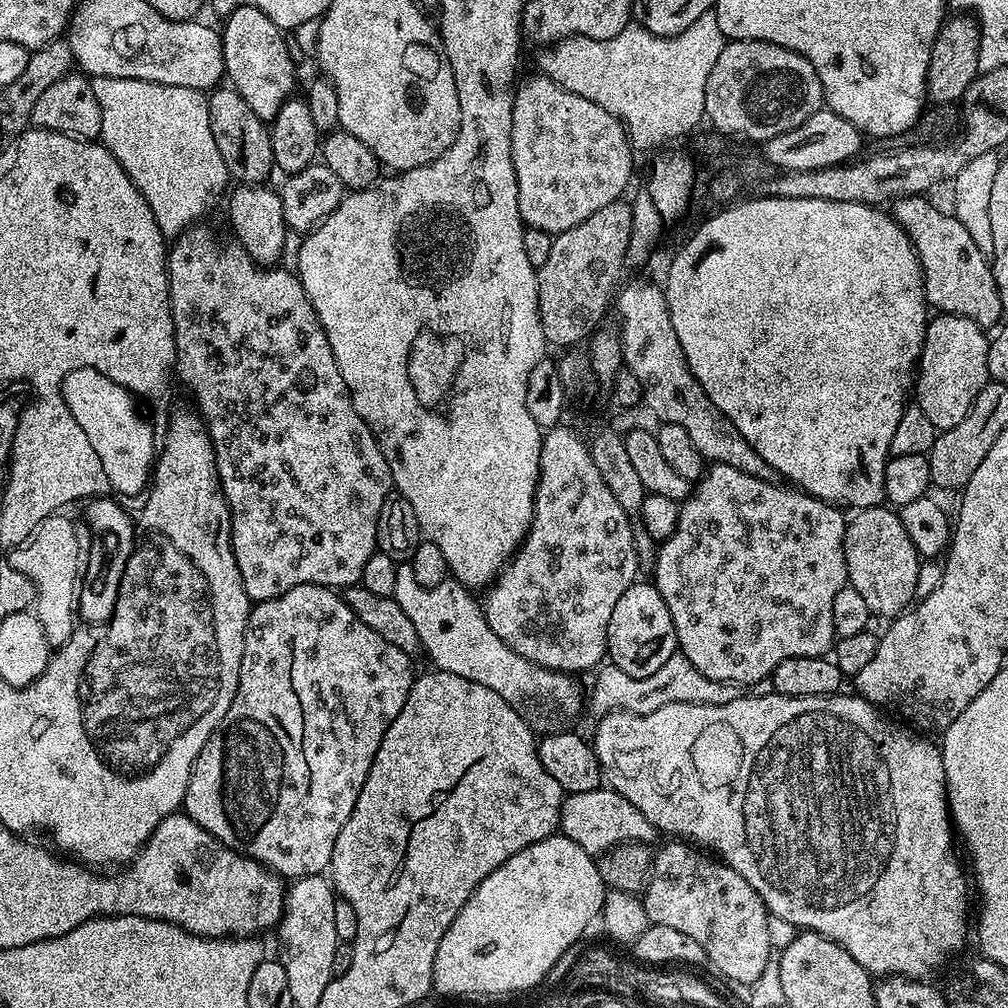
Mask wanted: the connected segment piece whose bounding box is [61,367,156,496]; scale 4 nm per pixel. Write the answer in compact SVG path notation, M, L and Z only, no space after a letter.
M92 367L71 371L61 388L64 404L74 415L78 426L85 431L90 446L101 459L109 489L124 496L140 495L147 489L156 456L156 435L151 419L140 412L132 393L118 386Z

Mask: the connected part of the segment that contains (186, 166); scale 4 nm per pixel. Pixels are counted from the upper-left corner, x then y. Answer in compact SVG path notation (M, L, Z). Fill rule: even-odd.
M96 78L92 80L94 86L94 98L98 98L98 106L102 106L102 130L99 139L105 148L108 149L114 158L122 166L122 170L132 180L132 184L142 194L142 198L148 204L148 208L154 214L154 222L158 222L158 230L166 238L175 238L181 236L186 229L193 227L196 220L212 203L216 200L216 195L223 190L227 184L230 184L230 173L226 162L222 162L222 154L218 154L218 145L214 142L214 134L210 130L210 118L207 111L202 110L202 96L197 89L187 88L186 86L164 85L158 82L138 81L138 80L114 80Z

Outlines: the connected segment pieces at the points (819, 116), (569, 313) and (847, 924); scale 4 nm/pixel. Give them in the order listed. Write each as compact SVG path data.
M827 110L810 114L802 126L789 132L778 134L774 138L763 141L762 155L769 165L784 172L801 172L802 170L818 170L826 166L849 163L857 155L862 134L846 118Z
M621 198L590 214L586 222L553 235L550 255L536 273L538 310L544 339L549 345L571 349L571 344L580 344L584 339L585 343L601 327L600 319L614 300L616 279L626 268L631 233L632 205Z
M742 694L734 702L726 702L725 704L667 704L653 712L641 713L612 710L604 714L604 717L597 722L596 733L590 736L590 743L596 751L596 757L600 763L600 770L607 787L614 789L618 794L622 794L622 798L626 798L626 802L634 802L634 806L638 806L638 810L642 810L642 814L646 814L646 818L653 828L661 833L669 832L672 835L669 837L683 838L701 849L711 850L723 863L730 865L734 870L738 870L738 874L742 874L742 878L746 878L746 882L750 882L750 886L754 886L754 890L762 898L762 902L771 915L786 918L786 922L793 924L797 930L817 932L834 942L838 942L838 946L842 946L842 950L846 950L846 954L854 957L854 962L858 962L858 966L862 966L873 977L909 976L911 980L924 980L928 978L931 972L938 971L955 952L962 951L964 943L968 940L968 888L970 892L970 880L969 877L968 880L964 877L964 872L960 869L960 860L956 857L955 850L952 849L954 825L948 810L948 787L944 777L944 753L937 745L935 748L928 741L931 739L927 735L917 734L915 731L893 722L881 709L869 700L862 699L859 694L844 695L794 698L793 696L750 696Z

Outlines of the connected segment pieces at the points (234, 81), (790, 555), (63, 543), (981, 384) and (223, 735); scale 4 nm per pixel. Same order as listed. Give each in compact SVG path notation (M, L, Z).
M253 7L239 8L223 24L220 41L227 83L236 88L242 98L246 98L250 110L254 110L260 120L271 122L284 109L296 88L296 64L284 41L285 33L274 26L262 10L254 10Z
M712 464L693 487L691 496L680 504L676 533L659 545L654 561L654 583L666 606L670 606L670 618L674 618L678 651L690 658L694 670L706 674L706 678L741 686L769 679L778 662L786 662L786 658L806 658L831 653L837 639L834 630L834 597L837 596L838 590L842 590L848 584L844 557L845 527L845 513L835 504L814 498L795 486L785 486L780 482L742 474L742 470L734 470L734 466L729 464Z
M53 514L35 527L35 532L23 547L15 545L6 563L28 577L36 590L34 613L43 627L47 642L52 648L66 643L75 632L76 623L72 614L76 586L82 579L82 558L76 536L70 528L72 518L66 514Z
M936 314L929 319L914 377L914 403L934 422L936 429L958 426L966 418L974 398L989 384L988 342L985 329L965 316Z
M303 584L294 586L294 590L286 590L286 594L278 598L259 601L248 613L238 690L230 702L230 710L226 710L222 722L218 722L214 734L210 734L206 746L202 746L202 754L198 754L194 762L190 782L186 786L183 811L194 822L198 822L202 830L210 833L217 845L257 860L281 878L321 875L332 863L334 842L342 826L346 826L346 818L350 818L354 802L358 802L358 794L362 794L374 754L378 754L378 746L382 746L382 738L390 722L398 718L398 710L402 710L406 702L406 694L414 679L412 663L406 653L398 650L398 646L390 646L382 634L374 634L374 630L370 630L370 626L366 626L366 622L362 622L362 618L358 618L350 606L346 606L339 591L324 588L320 584Z

